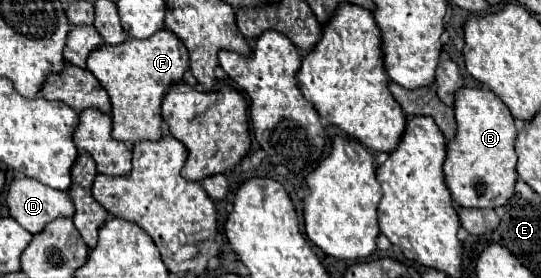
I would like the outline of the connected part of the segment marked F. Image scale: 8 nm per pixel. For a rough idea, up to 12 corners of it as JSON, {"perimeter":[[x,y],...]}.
{"perimeter":[[169,31],[101,45],[87,69],[113,103],[113,137],[163,137],[161,103],[189,69]]}

